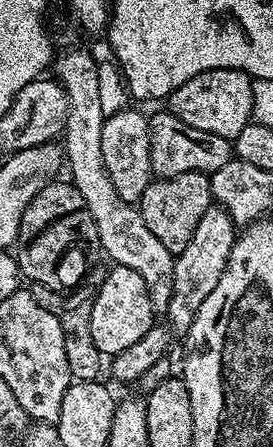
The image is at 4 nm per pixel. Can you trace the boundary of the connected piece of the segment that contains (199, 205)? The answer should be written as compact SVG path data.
M187 172L165 180L152 179L146 190L142 190L138 207L142 214L142 222L146 222L150 234L154 234L154 238L158 238L158 242L162 242L166 250L175 254L186 250L202 214L206 214L212 203L214 201L209 173Z

